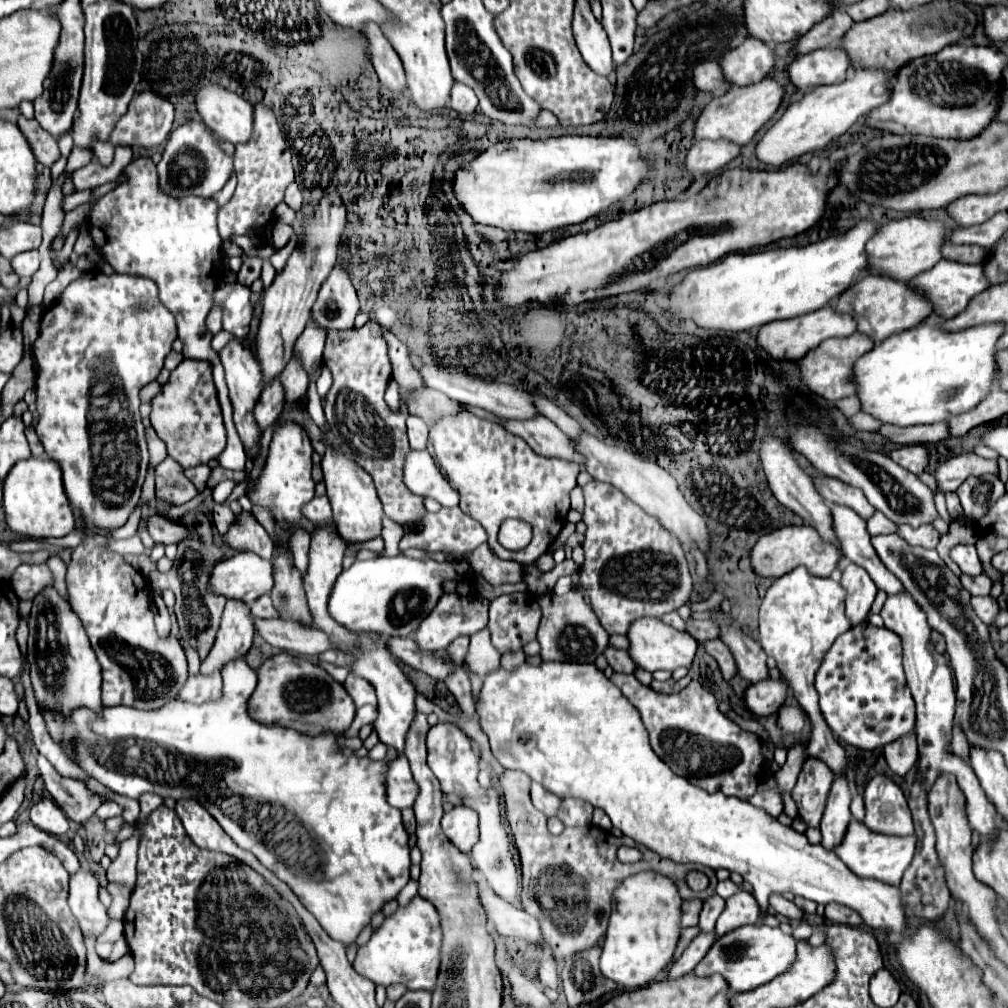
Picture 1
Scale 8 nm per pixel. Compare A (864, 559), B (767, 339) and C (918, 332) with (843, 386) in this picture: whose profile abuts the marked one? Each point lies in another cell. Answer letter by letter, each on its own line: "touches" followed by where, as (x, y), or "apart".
A: apart
B: touches (823, 341)
C: touches (853, 369)

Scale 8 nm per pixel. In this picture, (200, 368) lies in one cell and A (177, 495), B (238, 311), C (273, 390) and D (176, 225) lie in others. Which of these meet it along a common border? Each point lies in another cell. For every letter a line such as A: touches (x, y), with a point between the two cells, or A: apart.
A: touches (177, 461)
B: apart
C: apart
D: touches (220, 411)

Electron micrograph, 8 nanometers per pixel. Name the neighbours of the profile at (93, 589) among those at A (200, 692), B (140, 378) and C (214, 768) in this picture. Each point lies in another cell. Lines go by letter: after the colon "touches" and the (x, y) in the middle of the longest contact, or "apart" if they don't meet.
A: touches (182, 686)
B: touches (97, 531)
C: touches (138, 708)

